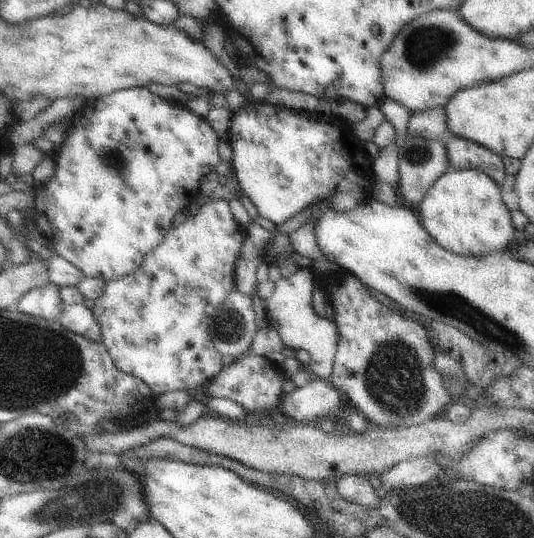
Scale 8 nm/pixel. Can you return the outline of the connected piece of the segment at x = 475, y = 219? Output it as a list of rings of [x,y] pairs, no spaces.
[[[449,169],[436,183],[430,187],[424,199],[420,202],[420,215],[422,225],[431,235],[432,239],[442,245],[448,251],[454,251],[456,255],[490,255],[496,252],[506,251],[510,241],[517,237],[511,213],[504,199],[501,187],[483,170]]]

